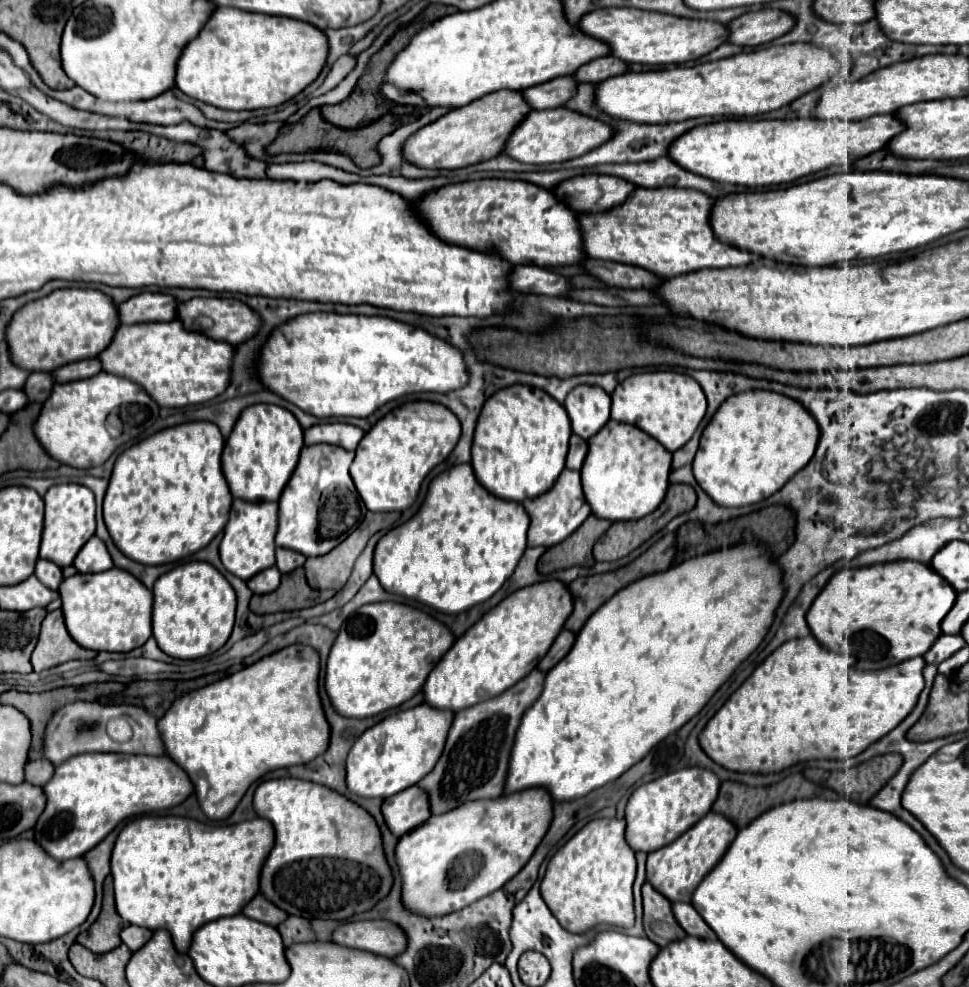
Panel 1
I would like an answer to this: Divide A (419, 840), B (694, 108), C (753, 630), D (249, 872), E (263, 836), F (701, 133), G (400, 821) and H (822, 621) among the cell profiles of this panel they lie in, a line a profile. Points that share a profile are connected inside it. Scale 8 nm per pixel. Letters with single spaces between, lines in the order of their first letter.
A
B
C
D E
F
G
H

